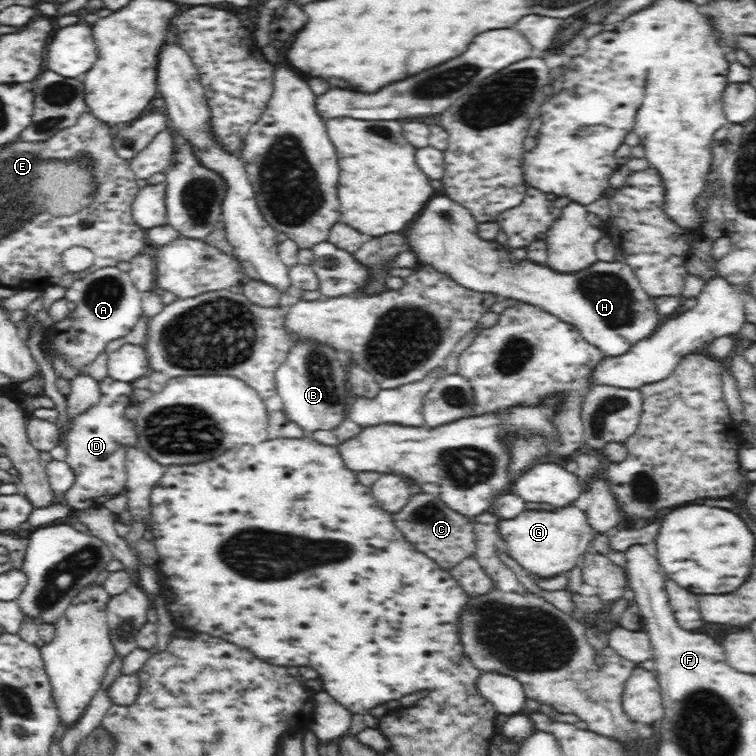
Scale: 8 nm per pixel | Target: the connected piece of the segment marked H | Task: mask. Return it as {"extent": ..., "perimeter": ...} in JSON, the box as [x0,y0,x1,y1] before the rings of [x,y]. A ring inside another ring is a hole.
{"extent":[405,196,660,358],"perimeter":[[[436,196],[426,204],[414,224],[410,224],[405,238],[409,249],[416,253],[418,263],[432,265],[464,288],[492,293],[499,300],[510,298],[538,306],[556,315],[573,324],[605,358],[626,354],[632,344],[648,338],[660,326],[654,297],[641,287],[628,264],[598,260],[578,272],[552,271],[547,263],[512,258],[501,239],[480,238],[478,226],[480,222],[467,208],[446,196]]]}

